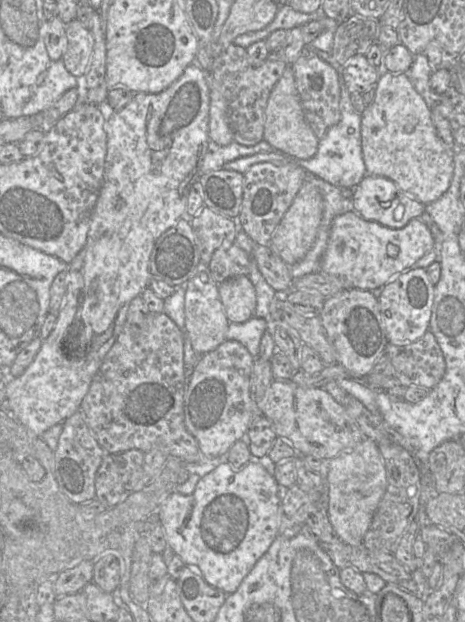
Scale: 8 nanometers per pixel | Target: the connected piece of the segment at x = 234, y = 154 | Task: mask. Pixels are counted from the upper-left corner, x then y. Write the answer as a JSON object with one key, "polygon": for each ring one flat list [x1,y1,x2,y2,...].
{"polygon":[[209,140,207,151,200,169,200,177,210,171,222,170,225,163,244,158,258,152,272,152,286,155,284,152,273,147,265,140,260,141,254,146,243,146,235,141,227,146,220,146]]}

